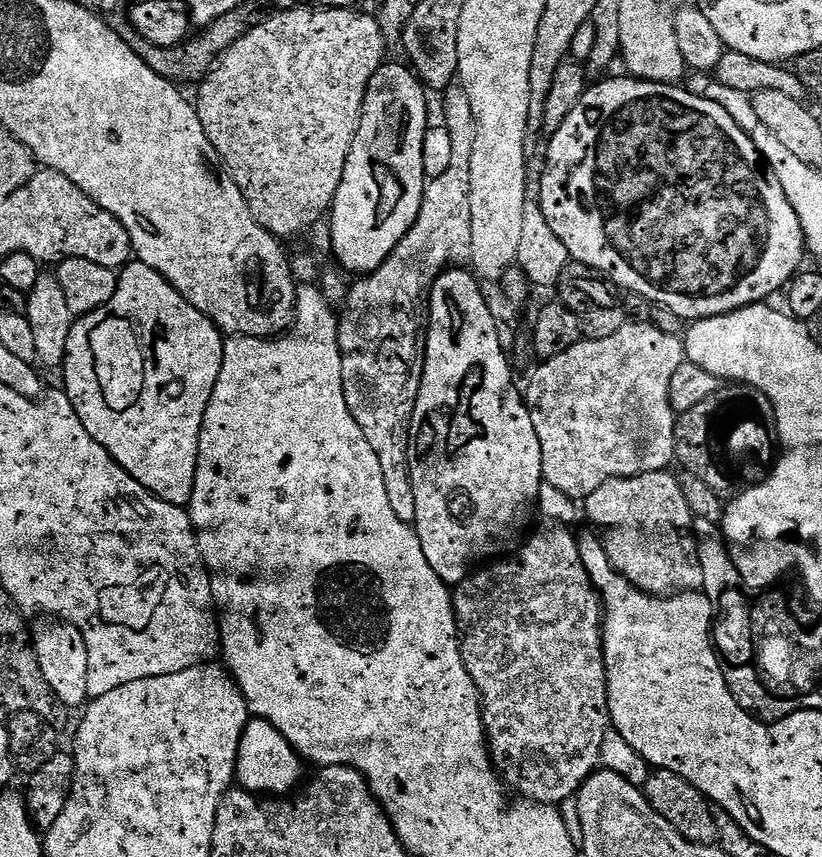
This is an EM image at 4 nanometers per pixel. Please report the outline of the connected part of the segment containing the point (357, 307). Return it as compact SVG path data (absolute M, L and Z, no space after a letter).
M453 86L443 93L444 96L444 120L442 127L450 134L450 167L444 173L438 174L438 178L428 180L424 185L424 201L420 207L418 218L414 226L394 246L394 250L373 272L361 275L357 284L353 283L348 289L348 295L342 301L342 307L338 312L338 338L340 343L340 353L342 354L342 386L344 387L344 397L346 406L350 406L350 414L354 414L354 422L362 426L362 434L366 434L366 442L374 450L374 455L382 465L382 479L386 482L386 495L390 497L390 506L394 509L394 514L402 518L402 522L412 524L416 519L416 507L414 506L414 482L410 478L410 462L408 461L408 439L410 438L410 426L412 425L412 415L414 406L418 402L418 390L422 386L422 374L424 373L424 338L426 335L426 309L428 307L428 295L432 292L434 282L440 275L447 272L453 266L464 266L472 259L472 239L470 238L470 154L474 154L474 110L470 110L470 98L464 93L464 89Z

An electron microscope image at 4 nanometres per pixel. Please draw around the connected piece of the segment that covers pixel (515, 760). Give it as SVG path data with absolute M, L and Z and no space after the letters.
M544 522L541 525L528 541L525 539L519 545L520 553L518 548L515 554L507 558L500 558L487 566L477 567L461 584L455 585L452 592L452 608L456 611L456 630L460 633L462 662L474 686L480 691L484 733L488 736L488 751L492 754L492 763L500 773L503 783L511 791L513 788L523 799L560 806L563 805L563 800L571 801L592 773L601 767L602 741L606 739L606 734L610 730L608 683L604 661L604 605L600 602L600 594L592 584L590 574L586 574L586 566L582 566L577 533L575 531L572 533L573 529L566 524Z

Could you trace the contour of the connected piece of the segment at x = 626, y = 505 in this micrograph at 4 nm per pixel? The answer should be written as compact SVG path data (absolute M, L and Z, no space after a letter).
M665 470L614 478L610 482L602 482L602 486L598 486L598 490L587 496L582 504L586 516L592 519L593 529L608 528L602 532L602 543L608 552L608 560L616 567L616 571L621 572L636 588L650 593L654 598L675 596L677 592L698 592L704 586L702 562L698 560L694 517L685 495L682 494L679 475L671 476L672 474Z

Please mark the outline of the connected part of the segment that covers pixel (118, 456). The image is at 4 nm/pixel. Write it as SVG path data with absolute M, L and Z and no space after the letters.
M133 259L119 269L114 298L110 298L110 302L106 302L106 306L98 306L98 310L79 317L73 323L70 338L66 342L66 354L62 365L62 373L64 372L62 388L63 391L67 392L74 410L82 422L82 426L86 426L86 431L146 491L153 492L160 500L170 502L179 508L187 509L188 503L191 502L194 494L194 482L196 481L196 471L198 470L198 442L202 434L202 418L206 418L206 406L210 406L210 398L214 394L218 374L222 370L224 342L225 337L220 329L217 328L214 322L210 322L210 318L206 318L206 314L194 310L194 306L190 306L190 302L186 302L186 298L182 298L182 294L178 294L178 290L174 290L174 286L170 282L166 282L166 278L162 278L162 274L158 274L158 270L146 266L138 259Z

